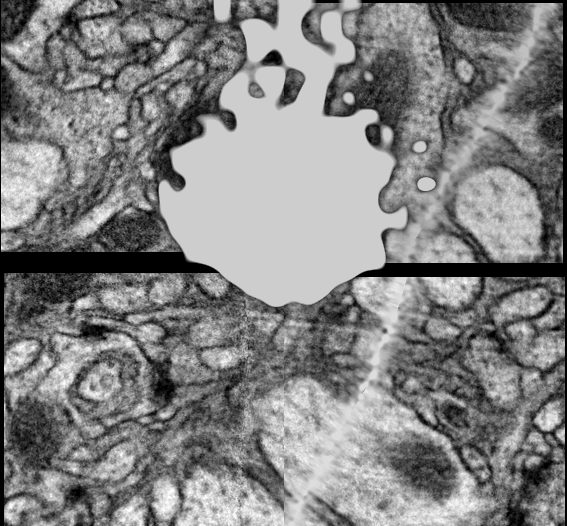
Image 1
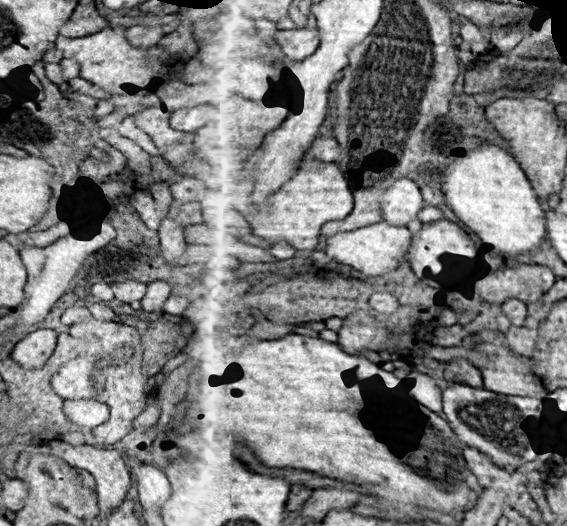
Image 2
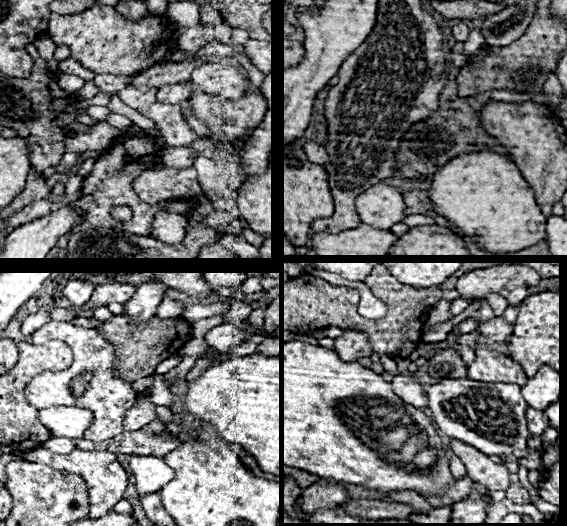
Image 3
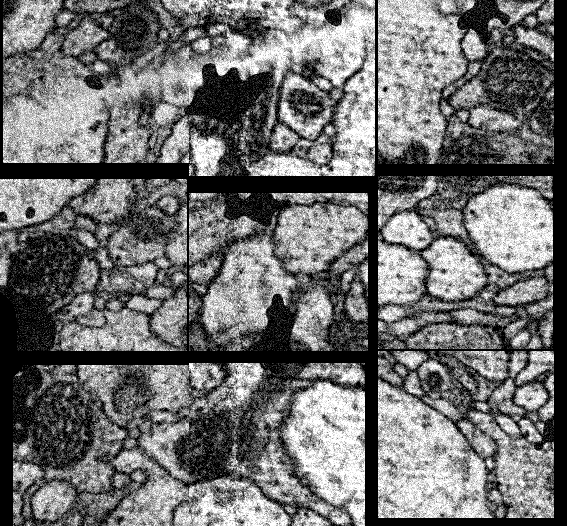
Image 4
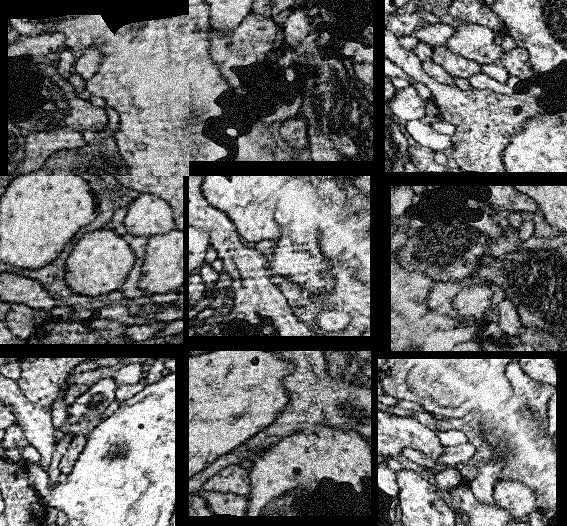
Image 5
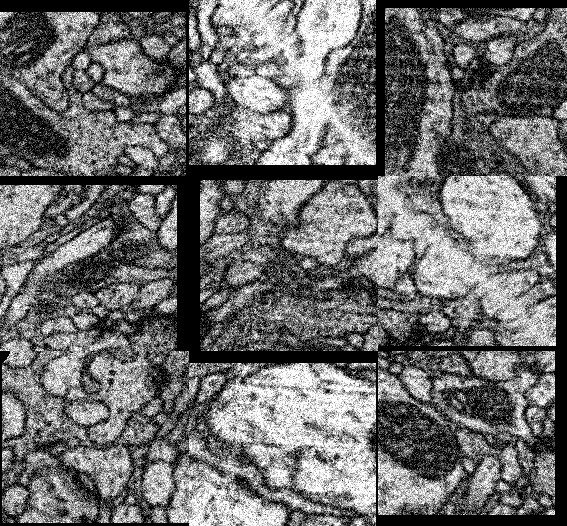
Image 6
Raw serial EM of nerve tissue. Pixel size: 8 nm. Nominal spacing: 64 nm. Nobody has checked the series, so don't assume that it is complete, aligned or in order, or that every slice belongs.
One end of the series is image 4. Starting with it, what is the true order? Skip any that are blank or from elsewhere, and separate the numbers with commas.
4, 5, 1, 6, 2, 3

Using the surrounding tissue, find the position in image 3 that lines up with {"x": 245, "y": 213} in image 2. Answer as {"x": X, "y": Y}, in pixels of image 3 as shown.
{"x": 241, "y": 206}

